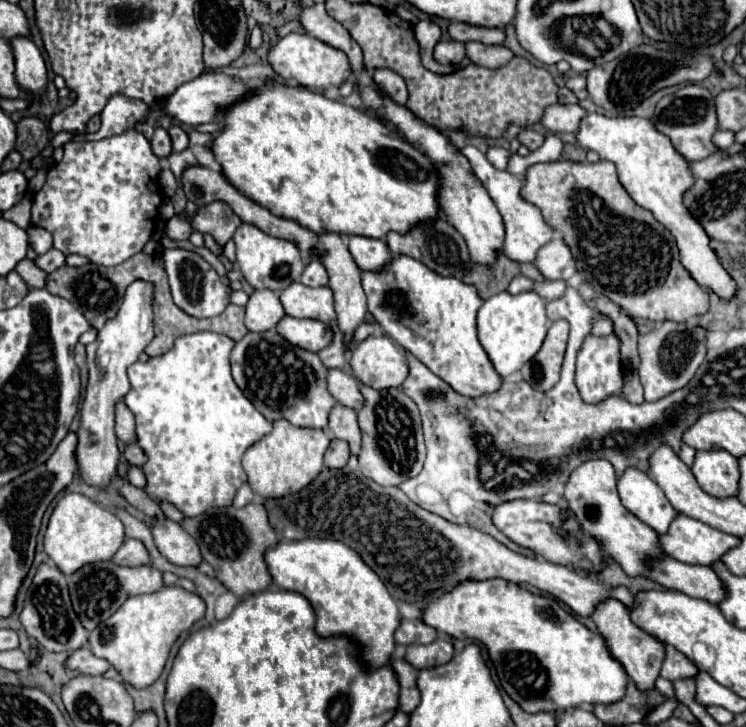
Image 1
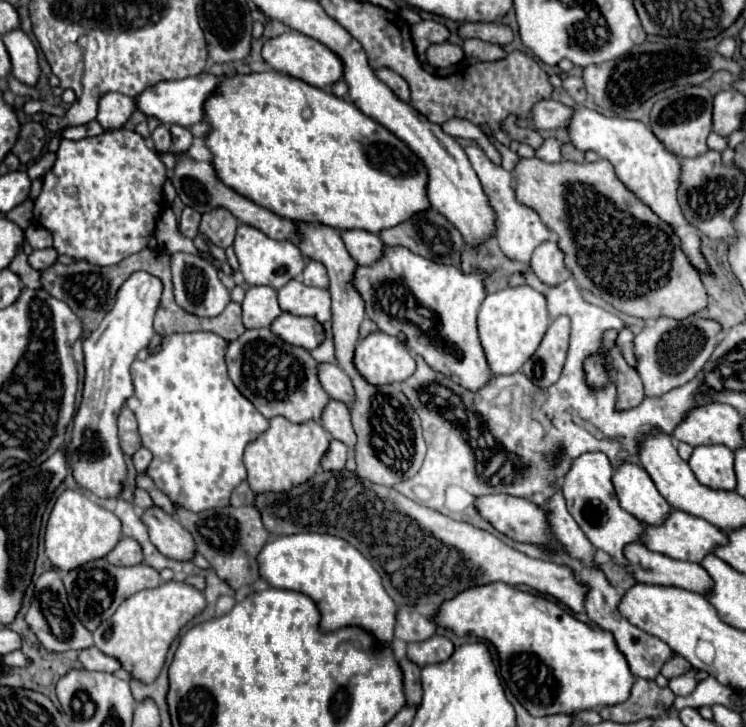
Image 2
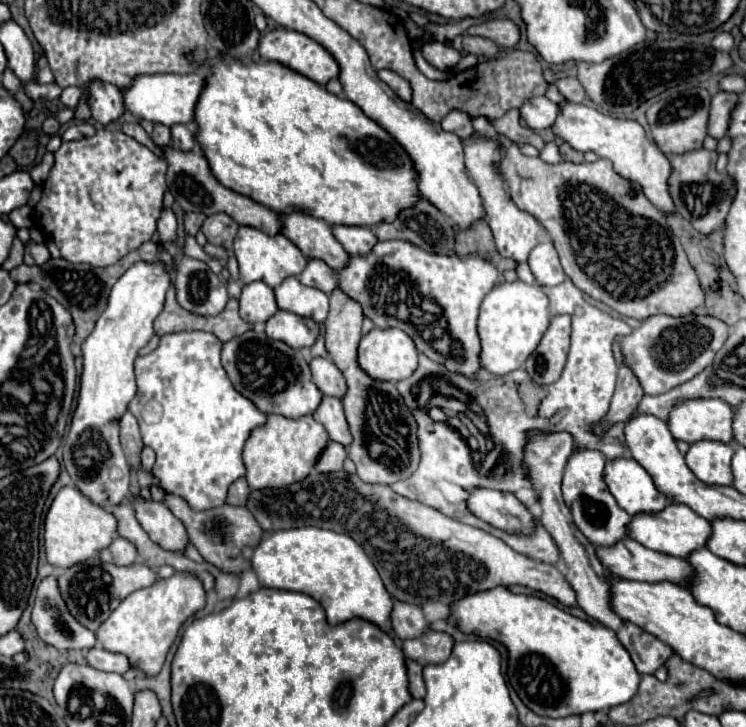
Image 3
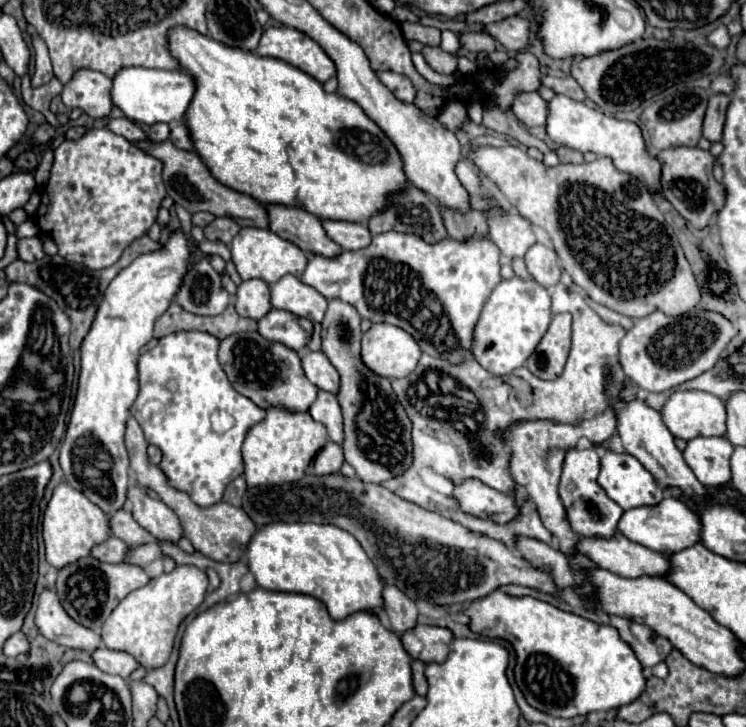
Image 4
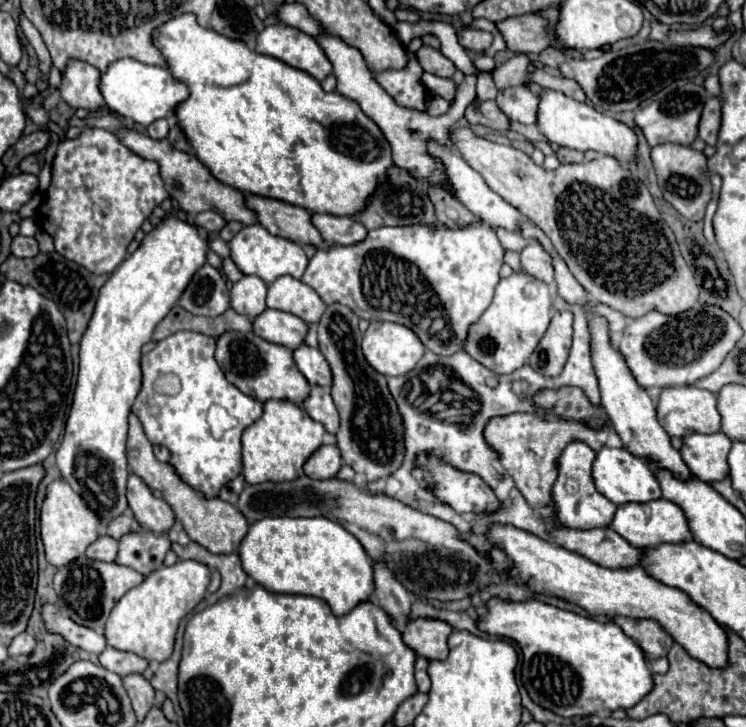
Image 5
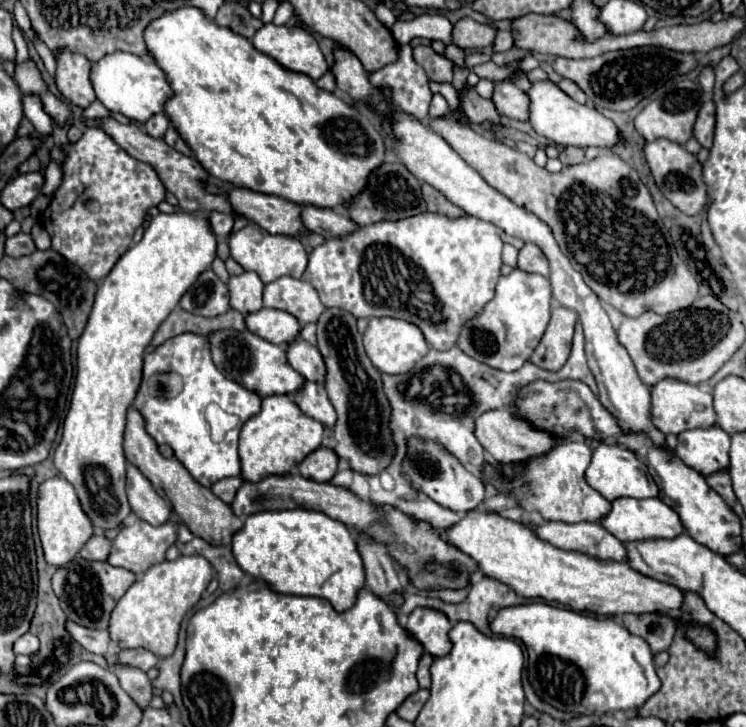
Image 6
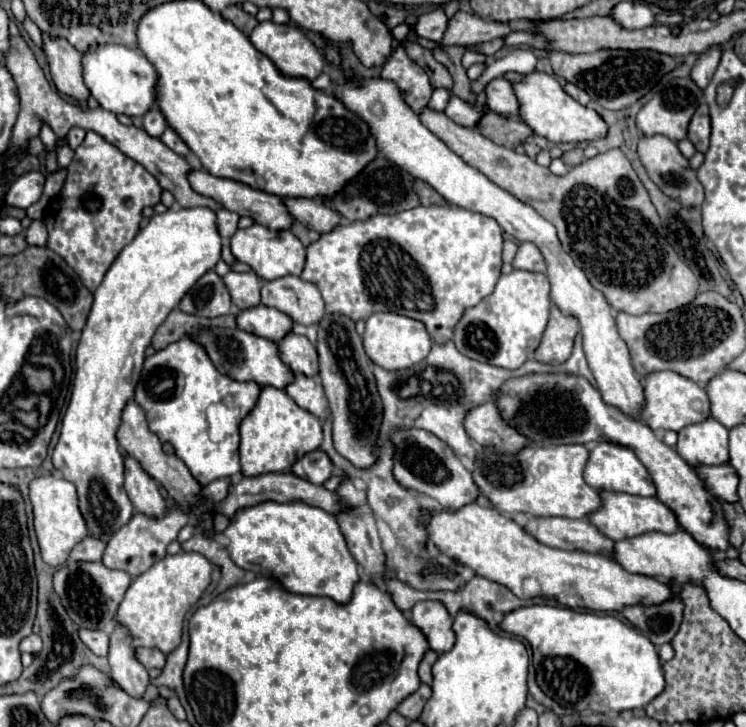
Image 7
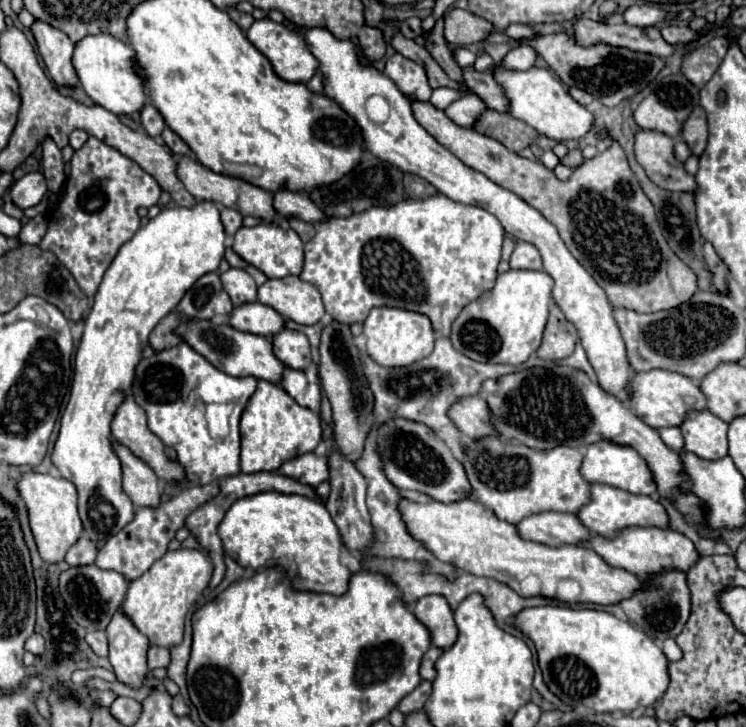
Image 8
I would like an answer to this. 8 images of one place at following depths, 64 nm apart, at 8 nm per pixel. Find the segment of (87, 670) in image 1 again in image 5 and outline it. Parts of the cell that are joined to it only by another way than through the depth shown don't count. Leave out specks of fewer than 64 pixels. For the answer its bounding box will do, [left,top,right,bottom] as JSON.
[98,648,150,676]

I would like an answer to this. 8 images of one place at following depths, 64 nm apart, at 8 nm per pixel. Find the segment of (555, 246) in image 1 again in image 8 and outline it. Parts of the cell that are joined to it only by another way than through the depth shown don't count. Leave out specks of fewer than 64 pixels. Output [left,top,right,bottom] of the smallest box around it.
[510,242,542,270]

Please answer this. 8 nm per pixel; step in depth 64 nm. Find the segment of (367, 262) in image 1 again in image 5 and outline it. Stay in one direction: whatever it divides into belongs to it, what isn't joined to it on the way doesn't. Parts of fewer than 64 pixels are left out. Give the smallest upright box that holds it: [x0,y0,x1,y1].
[310,214,366,244]

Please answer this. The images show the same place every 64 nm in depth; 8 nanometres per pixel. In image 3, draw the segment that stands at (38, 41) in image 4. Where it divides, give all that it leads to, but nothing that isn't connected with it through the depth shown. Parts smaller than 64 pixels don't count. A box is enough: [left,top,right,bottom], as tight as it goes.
[36,52,54,84]

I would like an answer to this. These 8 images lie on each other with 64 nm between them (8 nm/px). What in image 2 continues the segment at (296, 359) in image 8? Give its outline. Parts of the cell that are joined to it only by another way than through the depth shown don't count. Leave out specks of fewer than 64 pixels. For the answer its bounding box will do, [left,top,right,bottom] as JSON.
[318,364,352,404]

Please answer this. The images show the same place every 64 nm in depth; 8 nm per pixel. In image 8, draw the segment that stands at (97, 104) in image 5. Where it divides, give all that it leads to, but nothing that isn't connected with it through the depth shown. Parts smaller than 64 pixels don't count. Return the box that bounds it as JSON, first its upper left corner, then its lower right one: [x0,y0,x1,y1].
[30,20,78,84]

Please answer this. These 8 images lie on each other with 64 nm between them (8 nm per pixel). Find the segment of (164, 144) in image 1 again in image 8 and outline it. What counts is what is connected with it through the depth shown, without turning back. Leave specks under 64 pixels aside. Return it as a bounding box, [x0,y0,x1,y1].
[140,102,166,138]

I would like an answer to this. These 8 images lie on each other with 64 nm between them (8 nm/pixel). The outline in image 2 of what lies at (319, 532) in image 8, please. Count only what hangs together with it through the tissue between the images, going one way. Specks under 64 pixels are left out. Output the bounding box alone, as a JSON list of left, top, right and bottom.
[256,532,398,642]

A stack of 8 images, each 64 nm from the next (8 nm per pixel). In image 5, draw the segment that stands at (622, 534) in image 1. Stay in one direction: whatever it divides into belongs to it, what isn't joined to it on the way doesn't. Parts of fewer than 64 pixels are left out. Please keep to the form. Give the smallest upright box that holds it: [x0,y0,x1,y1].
[552,442,616,526]

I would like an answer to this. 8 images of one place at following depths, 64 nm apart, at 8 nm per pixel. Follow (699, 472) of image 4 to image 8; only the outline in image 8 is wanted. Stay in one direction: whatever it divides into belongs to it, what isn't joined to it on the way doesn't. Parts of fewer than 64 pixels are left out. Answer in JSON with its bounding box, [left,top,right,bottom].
[680,410,728,458]

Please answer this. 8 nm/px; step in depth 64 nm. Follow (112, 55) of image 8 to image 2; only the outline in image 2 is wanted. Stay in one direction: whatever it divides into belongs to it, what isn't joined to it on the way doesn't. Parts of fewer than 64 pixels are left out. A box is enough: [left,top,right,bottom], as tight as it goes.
[136,72,220,126]

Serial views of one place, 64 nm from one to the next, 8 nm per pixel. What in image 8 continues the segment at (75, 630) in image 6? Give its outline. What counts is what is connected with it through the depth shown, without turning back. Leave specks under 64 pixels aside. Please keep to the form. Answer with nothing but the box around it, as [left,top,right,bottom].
[86,630,108,656]

